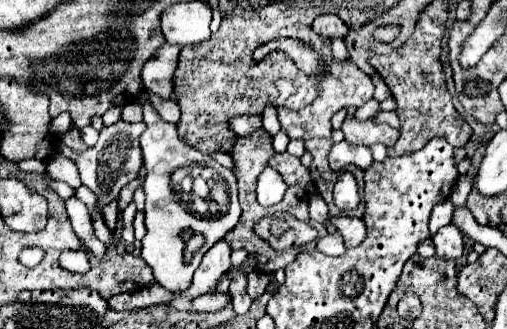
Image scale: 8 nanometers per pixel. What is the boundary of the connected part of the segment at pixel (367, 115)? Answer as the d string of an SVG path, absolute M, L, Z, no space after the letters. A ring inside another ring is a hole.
M372 98L372 100L368 100L364 106L360 106L358 110L356 110L356 118L358 120L368 120L376 114L380 110L380 104Z

